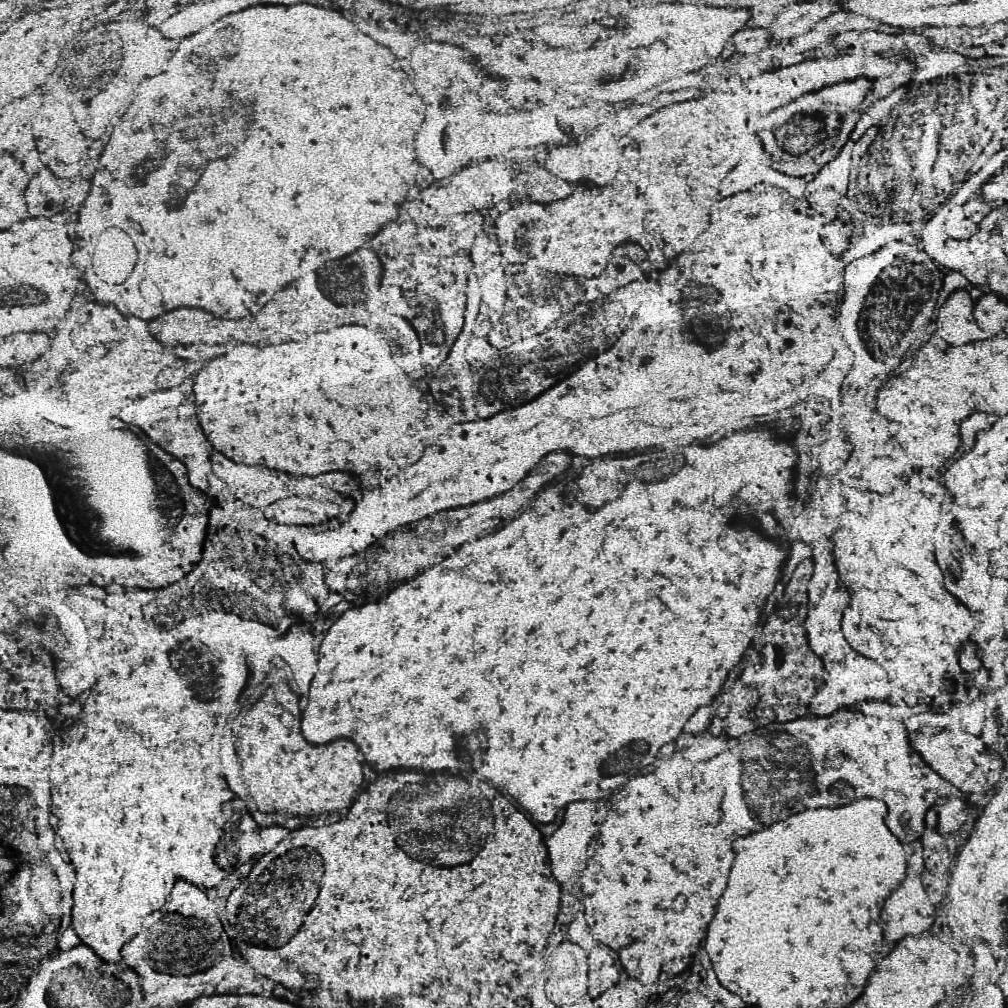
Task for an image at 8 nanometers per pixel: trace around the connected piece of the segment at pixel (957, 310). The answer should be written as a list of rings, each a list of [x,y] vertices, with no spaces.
[[[953,291],[937,311],[937,335],[947,345],[967,345],[975,339],[989,337],[983,333],[971,317],[973,301],[967,291]]]

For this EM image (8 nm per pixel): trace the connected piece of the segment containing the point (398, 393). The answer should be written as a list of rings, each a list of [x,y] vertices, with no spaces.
[[[343,325],[335,327],[331,331],[315,333],[305,337],[303,341],[283,341],[279,345],[237,345],[229,353],[213,359],[209,365],[194,377],[193,392],[197,405],[197,417],[207,437],[207,441],[223,455],[237,463],[247,465],[265,465],[275,471],[283,471],[289,475],[321,475],[327,471],[345,471],[351,475],[367,473],[371,467],[379,465],[379,457],[389,451],[389,447],[399,441],[407,431],[407,413],[415,407],[419,401],[419,393],[413,389],[409,377],[403,373],[403,369],[393,361],[393,355],[385,341],[379,337],[377,331],[369,329],[367,325]]]

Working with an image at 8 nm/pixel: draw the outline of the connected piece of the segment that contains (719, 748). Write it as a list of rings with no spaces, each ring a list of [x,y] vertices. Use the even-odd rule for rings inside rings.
[[[697,737],[685,751],[683,757],[689,763],[701,763],[717,757],[725,751],[725,743],[719,737]]]

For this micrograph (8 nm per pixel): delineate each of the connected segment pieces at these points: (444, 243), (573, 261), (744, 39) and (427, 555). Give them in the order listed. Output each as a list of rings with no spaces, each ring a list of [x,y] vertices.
[[[431,185],[415,201],[405,201],[399,219],[369,241],[369,251],[375,253],[383,267],[381,293],[387,297],[383,305],[391,313],[405,317],[417,331],[423,345],[421,357],[431,373],[445,361],[463,329],[465,293],[473,271],[469,249],[481,225],[483,213],[453,213],[447,203],[447,191]]]
[[[709,91],[697,101],[659,109],[631,129],[629,139],[621,149],[617,175],[605,187],[599,189],[591,183],[579,183],[563,201],[551,205],[525,203],[503,211],[497,219],[497,243],[503,259],[507,263],[527,263],[533,259],[533,263],[543,271],[575,277],[599,277],[615,247],[635,243],[647,253],[647,259],[655,267],[665,267],[709,229],[709,211],[717,199],[719,183],[743,155],[741,137],[745,129],[745,107],[729,93]]]
[[[753,27],[753,29],[745,29],[735,37],[735,49],[747,55],[759,55],[763,49],[767,49],[771,41],[771,31],[761,29],[761,27]]]
[[[549,453],[531,469],[527,477],[523,477],[513,489],[501,495],[495,495],[491,499],[485,499],[485,501],[479,501],[467,507],[445,509],[445,511],[433,513],[421,521],[389,531],[385,537],[373,541],[371,545],[367,545],[365,549],[353,555],[327,563],[323,583],[331,593],[339,595],[341,601],[345,601],[351,607],[359,607],[369,601],[381,601],[399,583],[407,581],[409,577],[417,573],[431,569],[433,565],[453,555],[461,545],[469,543],[483,531],[489,531],[501,525],[505,519],[515,517],[523,505],[532,500],[551,479],[568,469],[570,464],[571,456],[568,453]]]

